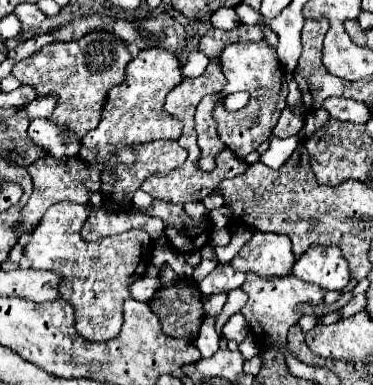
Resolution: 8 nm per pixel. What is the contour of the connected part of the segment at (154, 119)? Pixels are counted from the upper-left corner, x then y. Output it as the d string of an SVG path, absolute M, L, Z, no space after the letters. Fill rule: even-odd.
M163 48L141 50L127 64L125 80L109 90L107 102L103 108L103 118L97 130L91 130L85 136L85 142L81 142L79 156L89 164L93 162L101 164L107 160L109 152L117 150L121 160L129 164L129 160L133 160L133 154L131 154L133 144L141 144L141 142L145 144L159 138L177 140L183 126L163 110L163 102L165 102L165 96L181 82L181 78L183 78L181 62L171 52Z

